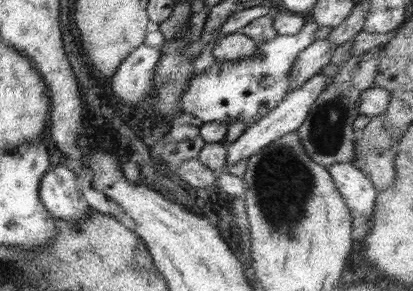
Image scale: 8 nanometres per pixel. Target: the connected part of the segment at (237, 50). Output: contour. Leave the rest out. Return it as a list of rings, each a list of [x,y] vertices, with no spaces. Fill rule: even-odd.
[[[240,32],[226,35],[222,39],[212,42],[210,53],[216,58],[216,61],[244,61],[248,57],[256,55],[257,43],[242,35]]]

